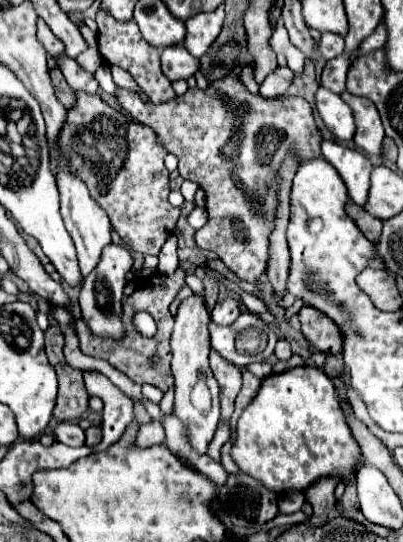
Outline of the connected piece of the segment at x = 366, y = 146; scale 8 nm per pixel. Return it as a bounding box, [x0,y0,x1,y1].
[341,91,385,155]

